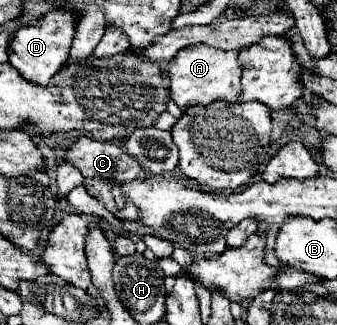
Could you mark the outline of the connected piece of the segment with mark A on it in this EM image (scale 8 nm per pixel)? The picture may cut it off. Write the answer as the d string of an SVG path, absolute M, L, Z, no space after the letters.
M195 44L181 48L167 66L167 78L169 78L169 94L171 100L179 108L195 106L195 104L209 104L213 100L225 100L235 104L237 94L241 90L239 78L241 78L241 66L237 62L237 52L225 52L207 44Z

